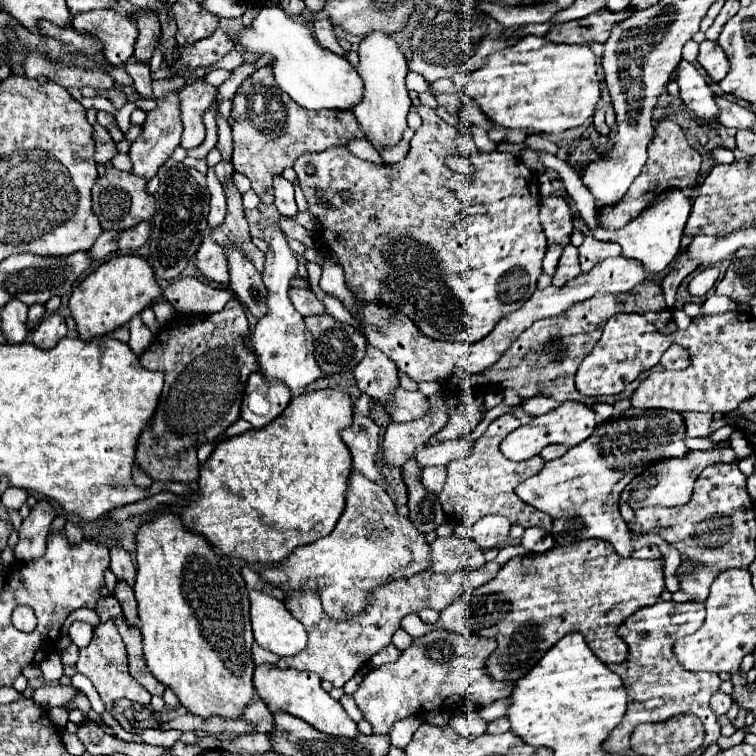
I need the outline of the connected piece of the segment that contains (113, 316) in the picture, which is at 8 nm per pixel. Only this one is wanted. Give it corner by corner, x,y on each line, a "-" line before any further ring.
115,256
103,262
93,274
89,274
71,294
69,310
77,322
77,332
83,340
103,336
119,326
127,324
133,316
141,314
151,302
161,300
161,288
155,282
155,274
143,256

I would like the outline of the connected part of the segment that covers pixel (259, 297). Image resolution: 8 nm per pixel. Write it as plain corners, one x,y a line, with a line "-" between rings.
223,246
223,252
227,252
229,288
237,294
237,298
253,316
263,316
267,312
267,288
261,282
261,274
255,270
253,262
237,250
237,246

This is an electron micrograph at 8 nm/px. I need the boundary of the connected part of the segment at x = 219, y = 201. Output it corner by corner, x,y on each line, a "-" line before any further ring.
213,166
207,170
207,186
211,190
211,222
209,224
211,224
211,228
215,228
223,222
227,208
225,208
225,194
223,194
221,182
219,182

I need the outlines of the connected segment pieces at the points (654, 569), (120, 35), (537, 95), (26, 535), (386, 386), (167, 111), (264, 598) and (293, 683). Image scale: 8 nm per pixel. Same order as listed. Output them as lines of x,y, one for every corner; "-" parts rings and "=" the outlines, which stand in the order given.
589,538
565,546
555,546
553,550
543,554
531,554
531,558
529,554
511,558
493,580
489,580
487,584
483,584
481,588
469,594
463,594
453,604
449,604
433,626
443,630
453,630
463,636
477,634
477,636
495,638
497,650
487,660
487,670
495,680
515,682
517,678
525,676
527,670
533,668
537,660
569,632
581,632
585,636
585,642
601,662
605,664
625,662
627,644
617,634
619,624
635,610
655,604
663,588
665,588
665,576
663,576
661,560
623,558
613,550
609,542
=
91,10
75,14
71,26
81,34
91,34
101,42
103,56
109,64
119,66
133,56
137,38
135,22
115,10
=
523,36
513,46
493,54
485,62
483,68
475,70
465,86
465,94
481,110
467,98
467,104
463,104
459,110
459,118
463,124
479,126
483,130
491,130
497,124
503,128
525,128
531,132
563,132
567,128
585,124
585,120
593,116
597,102
601,100
601,88
599,88
599,78
597,78
597,60
589,46
563,46
563,44
555,44
547,38
=
39,502
35,508
31,508
31,514
19,528
19,544
15,546
17,560
29,562
45,554
45,542
53,516
53,508
47,502
=
367,344
363,360
353,370
357,386
369,394
373,400
379,400
377,404
383,406
383,402
391,396
397,382
397,366
393,360
389,360
381,350
373,350
371,344
=
175,92
167,94
163,100
157,100
157,108
147,112
147,118
155,118
155,120
147,120
143,124
143,134
131,144
129,148
129,158
133,162
133,174
141,176
145,180
153,178
159,170
159,166
173,154
173,150
179,146
181,142
181,132
183,132
183,124
181,124
181,114
179,114
179,98
=
251,590
249,598
251,598
253,634
255,634
255,642
261,648
265,648
277,656
295,656
307,646
307,632
305,632
303,624
287,610
285,602
277,600
275,596
271,596
265,590
=
261,664
255,668
253,676
255,688
267,708
271,712
287,712
291,716
297,716
311,724
315,730
331,736
345,736
345,738
355,738
359,734
357,724
347,716
345,708
341,706
339,700
331,698
329,692
321,688
321,678
311,672
299,672
299,670
279,670
271,664

